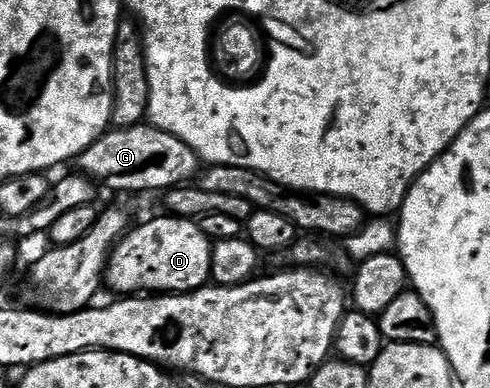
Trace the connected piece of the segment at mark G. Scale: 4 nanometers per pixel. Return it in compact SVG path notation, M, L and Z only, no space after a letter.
M145 123L106 132L81 154L79 164L84 176L97 183L102 181L107 188L121 193L145 193L148 189L169 191L192 182L189 180L193 176L194 180L199 173L197 152L186 141Z

